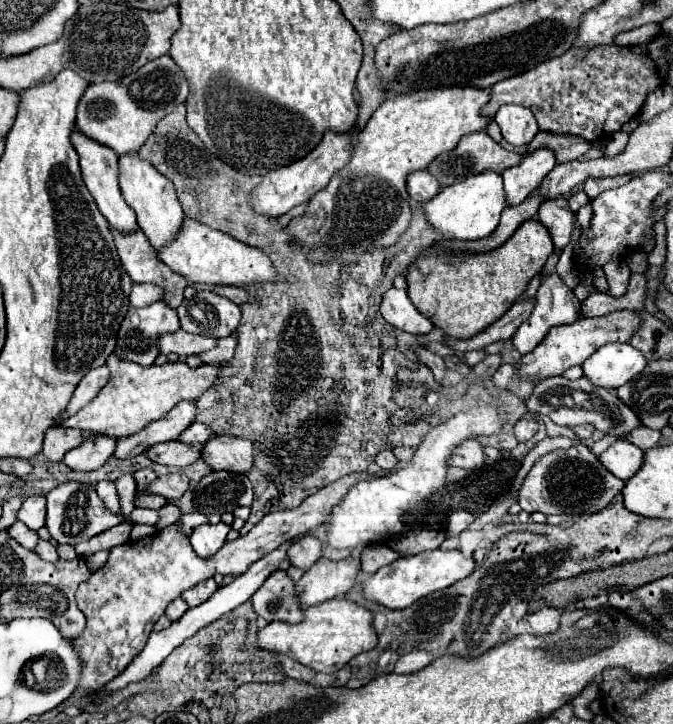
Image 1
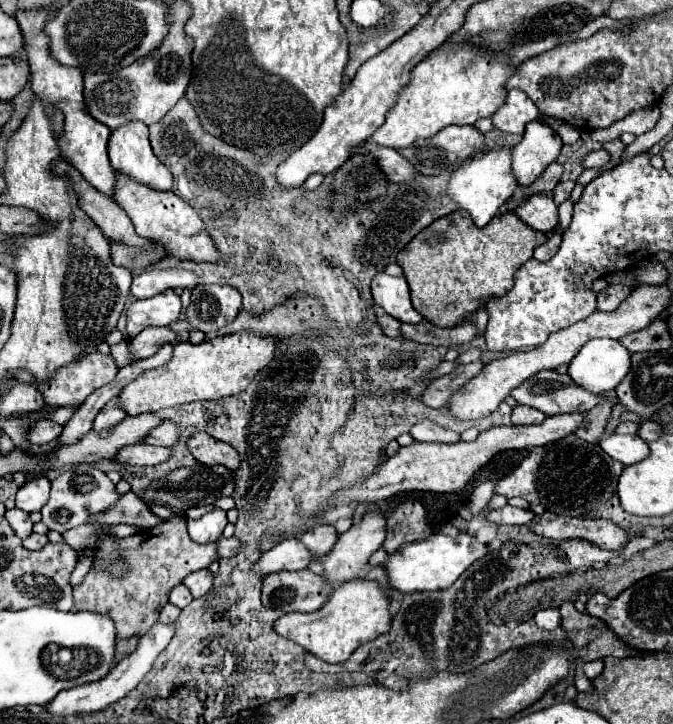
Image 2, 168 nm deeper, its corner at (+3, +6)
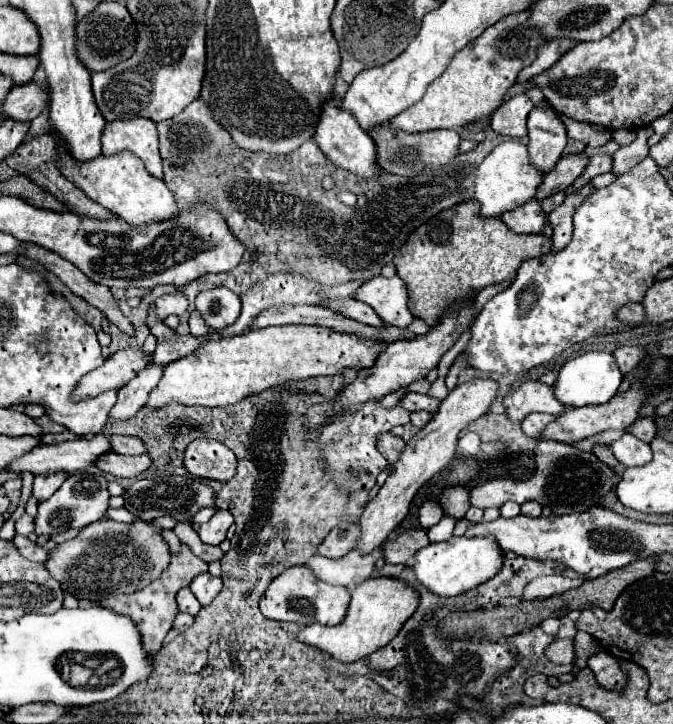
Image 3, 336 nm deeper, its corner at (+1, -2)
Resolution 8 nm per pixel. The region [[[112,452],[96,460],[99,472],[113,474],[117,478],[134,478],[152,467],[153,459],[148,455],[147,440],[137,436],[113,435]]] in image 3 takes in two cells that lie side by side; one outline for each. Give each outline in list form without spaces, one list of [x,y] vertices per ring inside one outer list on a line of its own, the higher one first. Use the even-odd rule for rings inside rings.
[[[113,435],[112,452],[125,455],[141,455],[148,453],[147,440],[137,436]]]
[[[106,452],[96,460],[94,465],[99,472],[113,474],[117,478],[134,478],[152,467],[153,459],[148,453],[141,455],[125,455]]]

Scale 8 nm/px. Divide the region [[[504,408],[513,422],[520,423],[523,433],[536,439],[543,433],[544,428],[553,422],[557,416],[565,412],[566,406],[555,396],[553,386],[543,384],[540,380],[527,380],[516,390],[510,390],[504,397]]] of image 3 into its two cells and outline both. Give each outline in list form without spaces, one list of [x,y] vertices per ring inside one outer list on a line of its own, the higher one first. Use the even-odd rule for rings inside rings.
[[[527,380],[516,390],[510,390],[504,397],[504,408],[513,422],[520,423],[532,413],[545,413],[559,416],[566,406],[555,396],[553,386],[540,380]]]
[[[545,413],[528,414],[523,421],[520,422],[521,429],[530,438],[536,439],[543,433],[544,428],[555,420],[555,416]]]

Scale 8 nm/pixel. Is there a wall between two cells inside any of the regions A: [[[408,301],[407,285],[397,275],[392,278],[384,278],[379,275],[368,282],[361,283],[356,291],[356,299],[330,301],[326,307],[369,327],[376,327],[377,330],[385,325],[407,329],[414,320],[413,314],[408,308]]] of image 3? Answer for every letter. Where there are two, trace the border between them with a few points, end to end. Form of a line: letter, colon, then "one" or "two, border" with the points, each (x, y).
A: two, border (356, 299), (366, 303), (385, 324)

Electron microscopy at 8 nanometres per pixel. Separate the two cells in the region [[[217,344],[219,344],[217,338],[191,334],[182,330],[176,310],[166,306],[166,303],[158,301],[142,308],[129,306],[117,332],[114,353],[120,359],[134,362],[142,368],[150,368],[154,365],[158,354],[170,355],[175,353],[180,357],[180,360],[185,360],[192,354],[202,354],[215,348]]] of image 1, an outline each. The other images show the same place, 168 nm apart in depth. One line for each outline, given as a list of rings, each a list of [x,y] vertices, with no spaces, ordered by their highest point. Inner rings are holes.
[[[162,301],[154,302],[154,304],[142,308],[135,308],[130,305],[117,332],[114,353],[120,359],[134,362],[142,366],[142,368],[150,368],[150,366],[154,365],[158,354],[161,354],[159,350],[159,338],[163,334],[173,334],[173,332],[179,329],[181,329],[181,326],[176,310],[169,308]]]
[[[179,329],[173,334],[163,334],[159,338],[160,353],[170,355],[175,353],[180,360],[185,360],[192,354],[202,354],[219,344],[219,339],[191,334],[185,330]]]

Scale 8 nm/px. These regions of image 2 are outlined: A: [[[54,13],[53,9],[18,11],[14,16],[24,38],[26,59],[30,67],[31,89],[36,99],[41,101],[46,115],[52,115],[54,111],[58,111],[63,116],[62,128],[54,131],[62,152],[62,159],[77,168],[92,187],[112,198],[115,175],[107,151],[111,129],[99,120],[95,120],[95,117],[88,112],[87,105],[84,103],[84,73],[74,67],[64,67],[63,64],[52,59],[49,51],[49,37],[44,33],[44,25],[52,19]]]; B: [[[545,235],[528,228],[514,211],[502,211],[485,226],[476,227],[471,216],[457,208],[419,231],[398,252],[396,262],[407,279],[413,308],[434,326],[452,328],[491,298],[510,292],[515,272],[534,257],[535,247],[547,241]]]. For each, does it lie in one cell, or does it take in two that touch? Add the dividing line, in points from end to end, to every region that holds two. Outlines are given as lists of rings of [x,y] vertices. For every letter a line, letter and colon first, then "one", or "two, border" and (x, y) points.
A: one
B: one

